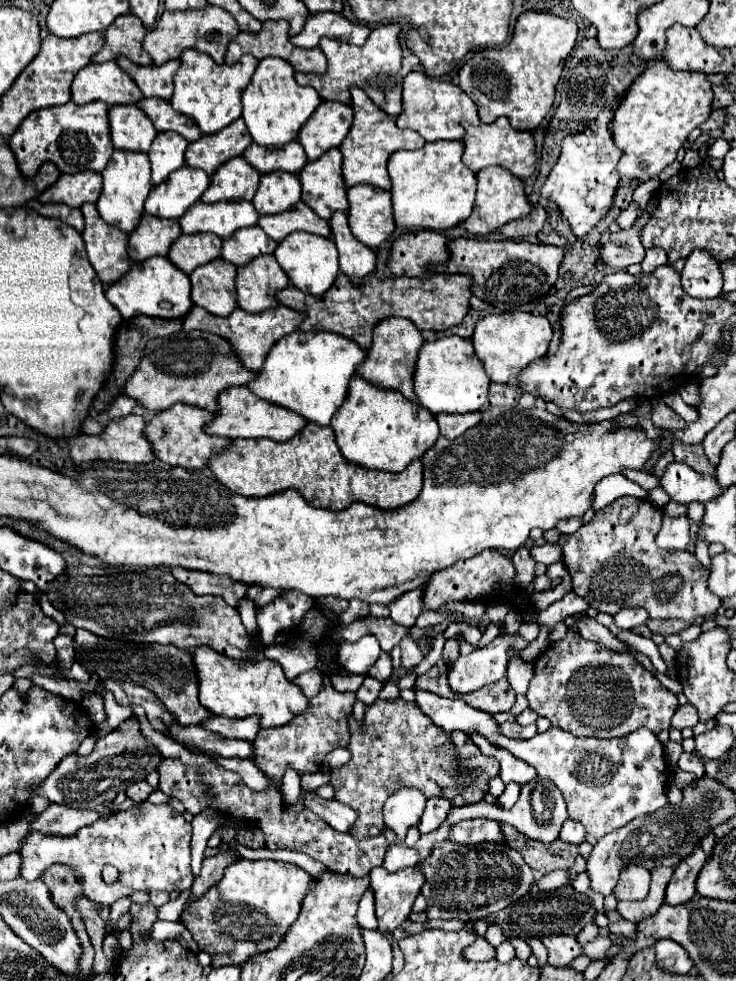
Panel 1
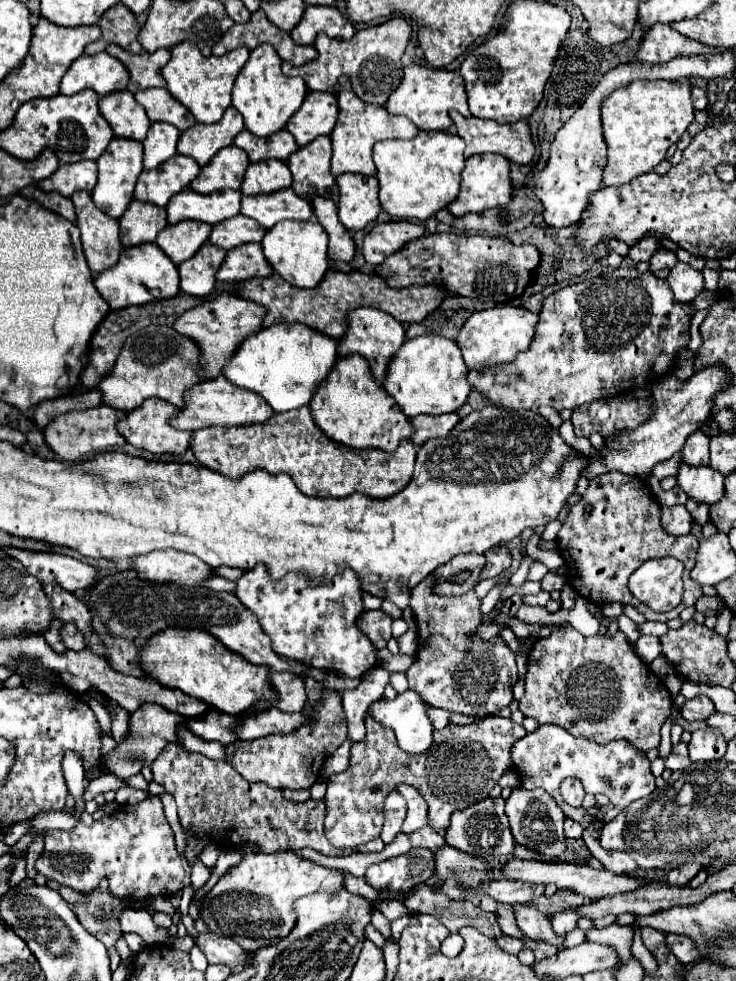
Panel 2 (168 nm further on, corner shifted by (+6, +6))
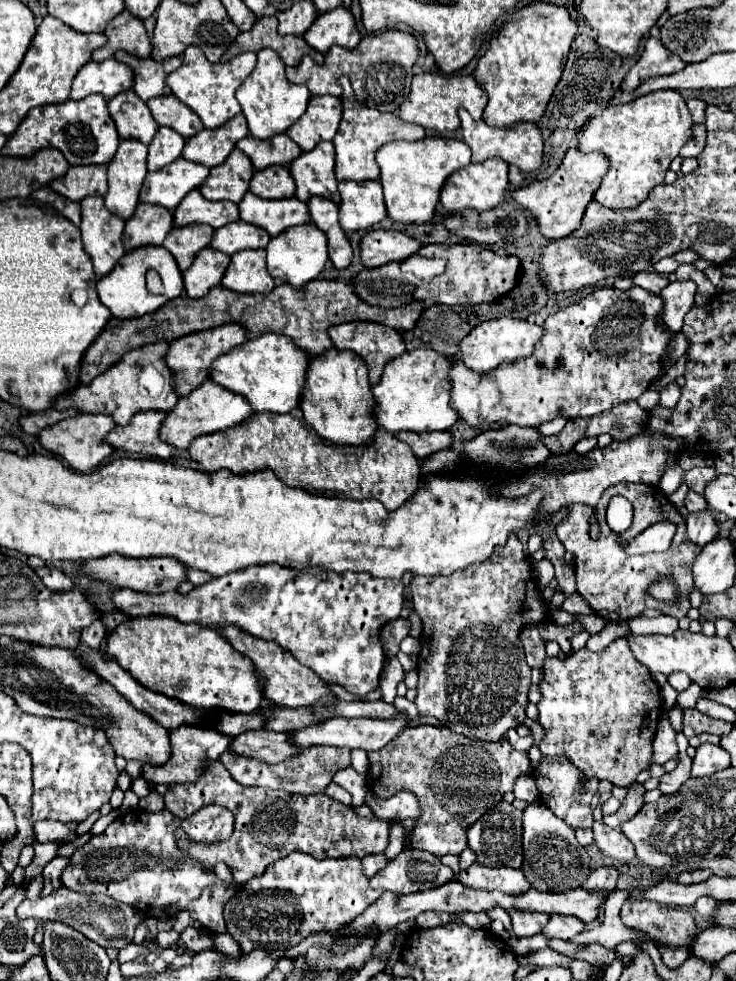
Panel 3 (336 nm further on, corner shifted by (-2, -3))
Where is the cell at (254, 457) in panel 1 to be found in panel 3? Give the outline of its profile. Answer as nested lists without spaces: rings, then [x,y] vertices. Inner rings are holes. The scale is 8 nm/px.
[[[300,410],[286,416],[262,412],[254,414],[240,426],[198,436],[192,440],[188,452],[206,472],[216,472],[220,468],[228,468],[234,474],[272,470],[284,484],[302,488],[308,494],[348,500],[376,498],[386,506],[386,510],[396,510],[418,490],[422,466],[410,446],[400,442],[394,434],[378,430],[374,440],[376,442],[370,446],[358,448],[330,444],[308,426]]]

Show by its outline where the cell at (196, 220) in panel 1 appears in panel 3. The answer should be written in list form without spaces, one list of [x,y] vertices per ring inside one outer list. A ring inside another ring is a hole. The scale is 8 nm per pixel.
[[[192,190],[190,194],[186,194],[186,198],[174,210],[174,226],[176,228],[202,222],[202,224],[208,224],[214,230],[218,230],[236,220],[240,220],[238,204],[234,204],[230,200],[210,202],[210,200],[202,198],[202,194],[198,190]]]

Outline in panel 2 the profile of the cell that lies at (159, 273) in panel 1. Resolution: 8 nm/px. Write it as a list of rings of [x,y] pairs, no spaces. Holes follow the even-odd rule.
[[[156,243],[138,245],[134,249],[124,249],[122,257],[118,259],[118,265],[102,271],[94,279],[96,291],[106,299],[106,303],[112,309],[144,305],[156,299],[170,299],[180,291],[178,283],[180,279],[178,279],[176,265],[170,261],[170,257],[166,257],[166,253],[162,253],[162,249],[158,249]]]

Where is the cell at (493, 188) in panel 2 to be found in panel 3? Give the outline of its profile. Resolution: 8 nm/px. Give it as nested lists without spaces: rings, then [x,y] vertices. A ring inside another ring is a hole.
[[[490,158],[482,164],[468,164],[462,170],[454,172],[448,178],[446,190],[442,190],[440,194],[440,202],[446,212],[464,212],[468,208],[486,212],[504,202],[506,188],[508,188],[508,164],[502,158]]]

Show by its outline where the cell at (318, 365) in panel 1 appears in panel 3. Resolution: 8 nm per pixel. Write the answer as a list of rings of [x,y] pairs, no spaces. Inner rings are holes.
[[[264,334],[216,358],[210,368],[210,376],[216,384],[248,398],[250,406],[256,412],[266,410],[274,414],[288,414],[300,408],[308,364],[310,364],[310,354],[302,350],[294,342],[294,338],[286,334]]]

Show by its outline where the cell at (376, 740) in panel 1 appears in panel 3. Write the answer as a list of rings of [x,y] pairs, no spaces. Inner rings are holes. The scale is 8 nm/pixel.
[[[436,726],[406,728],[402,734],[398,734],[398,738],[388,742],[386,748],[368,752],[368,760],[370,770],[366,774],[366,782],[372,794],[387,799],[396,790],[410,790],[418,796],[422,806],[422,818],[416,822],[414,846],[432,852],[434,856],[460,854],[466,848],[466,826],[474,824],[490,806],[496,806],[502,800],[502,794],[512,790],[516,778],[528,774],[530,770],[528,752],[516,750],[508,742],[508,738],[502,738],[498,742],[482,742],[478,738],[456,734],[450,728],[436,728]]]

